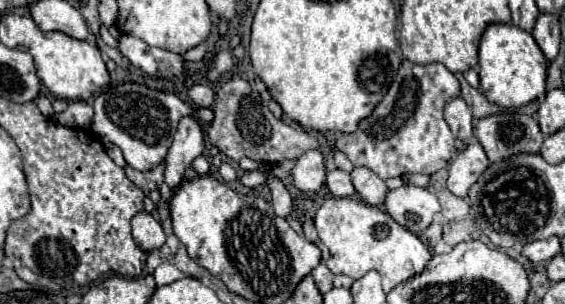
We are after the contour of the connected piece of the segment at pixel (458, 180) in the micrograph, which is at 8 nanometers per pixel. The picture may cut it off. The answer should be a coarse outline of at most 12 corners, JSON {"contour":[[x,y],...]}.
{"contour":[[478,141],[462,149],[450,163],[446,187],[456,197],[488,167]]}

